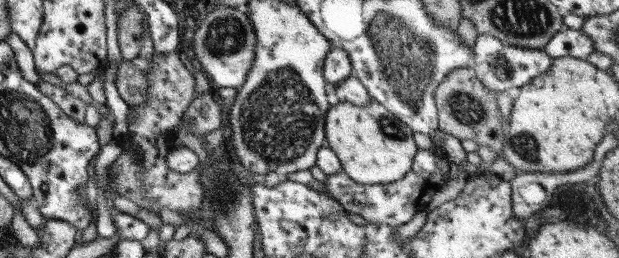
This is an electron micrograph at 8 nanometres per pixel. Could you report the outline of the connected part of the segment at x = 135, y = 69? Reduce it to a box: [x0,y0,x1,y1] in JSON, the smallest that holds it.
[114,60,148,106]

